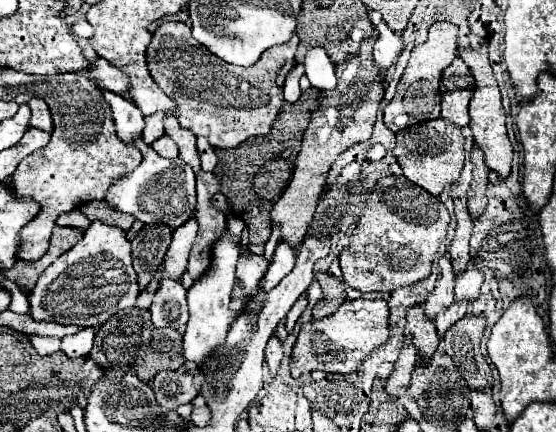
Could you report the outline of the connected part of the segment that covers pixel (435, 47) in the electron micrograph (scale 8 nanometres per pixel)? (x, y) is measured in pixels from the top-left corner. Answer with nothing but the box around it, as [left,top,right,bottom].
[384,23,458,133]

